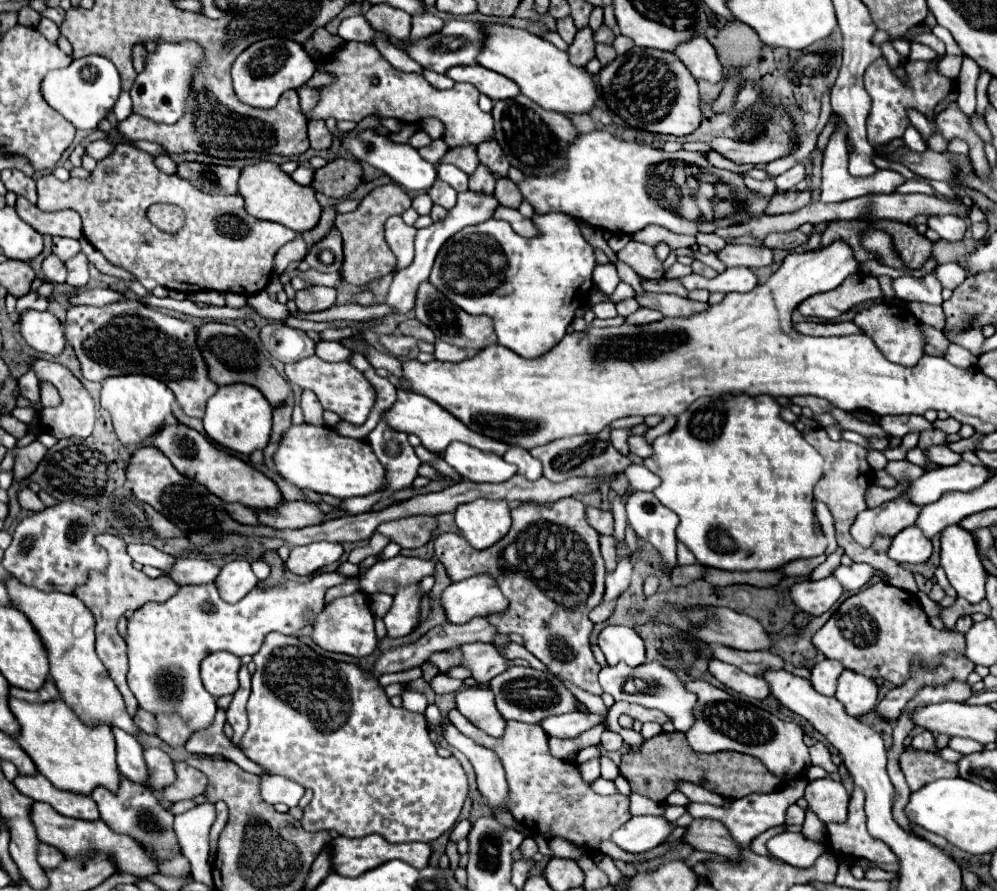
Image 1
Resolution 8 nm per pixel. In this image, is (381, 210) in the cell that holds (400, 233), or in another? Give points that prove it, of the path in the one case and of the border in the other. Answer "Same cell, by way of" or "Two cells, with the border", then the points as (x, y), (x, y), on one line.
Two cells, with the border (395, 270), (397, 259), (385, 239), (385, 224), (392, 216), (401, 215)

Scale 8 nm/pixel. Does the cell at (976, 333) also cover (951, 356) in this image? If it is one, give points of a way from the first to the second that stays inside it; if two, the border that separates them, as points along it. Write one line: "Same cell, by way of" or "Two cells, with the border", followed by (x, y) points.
Two cells, with the border (949, 343), (958, 344), (958, 346), (964, 347), (966, 348), (966, 350), (969, 350), (974, 356), (979, 357)

